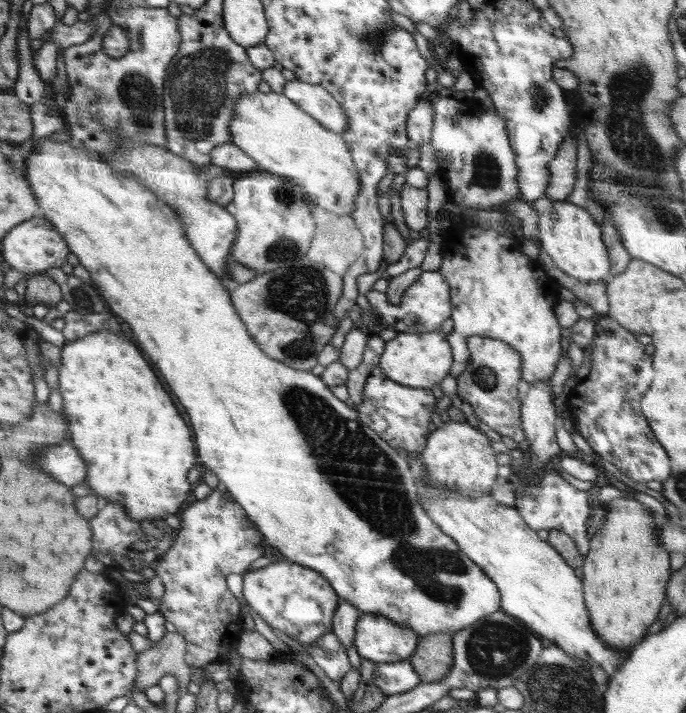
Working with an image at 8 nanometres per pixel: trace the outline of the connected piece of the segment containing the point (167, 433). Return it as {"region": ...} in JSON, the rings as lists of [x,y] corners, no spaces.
{"region":[[[100,330],[84,338],[65,343],[61,348],[60,362],[58,380],[60,380],[59,391],[63,400],[61,411],[63,414],[66,414],[65,421],[70,422],[68,425],[70,426],[69,434],[72,444],[78,446],[78,450],[82,450],[82,458],[86,458],[85,463],[88,466],[88,476],[85,478],[85,483],[90,487],[91,492],[102,496],[107,502],[121,504],[126,508],[125,511],[130,518],[146,519],[174,516],[174,512],[184,504],[184,500],[187,500],[188,494],[190,494],[190,483],[186,480],[186,474],[196,464],[196,448],[194,448],[194,440],[192,440],[192,430],[182,420],[182,416],[180,416],[178,408],[174,406],[170,394],[164,390],[160,378],[154,374],[152,366],[146,362],[142,352],[124,334]]]}

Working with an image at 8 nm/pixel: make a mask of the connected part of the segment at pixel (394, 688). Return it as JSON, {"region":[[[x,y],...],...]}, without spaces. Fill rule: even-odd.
{"region":[[[409,660],[394,663],[377,663],[376,676],[373,681],[375,685],[385,694],[392,696],[410,690],[421,683],[417,672]]]}

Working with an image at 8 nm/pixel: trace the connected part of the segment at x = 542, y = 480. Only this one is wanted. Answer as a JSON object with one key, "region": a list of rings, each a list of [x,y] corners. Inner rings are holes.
{"region":[[[554,468],[546,474],[535,474],[529,486],[516,485],[516,506],[525,522],[534,530],[558,529],[573,538],[582,556],[588,552],[586,522],[591,516],[589,493],[574,488]]]}

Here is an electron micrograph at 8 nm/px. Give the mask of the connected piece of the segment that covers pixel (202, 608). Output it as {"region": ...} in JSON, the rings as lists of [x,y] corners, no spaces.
{"region":[[[218,488],[204,499],[192,500],[177,517],[179,531],[174,546],[153,568],[165,590],[157,602],[158,612],[185,636],[185,662],[197,673],[214,662],[228,662],[239,642],[236,634],[243,632],[236,624],[240,622],[240,606],[234,594],[224,590],[226,574],[246,573],[254,560],[264,556],[262,545],[266,545],[263,534],[250,528],[246,517],[244,509],[235,500],[226,499]]]}

